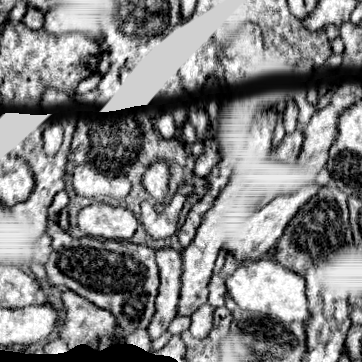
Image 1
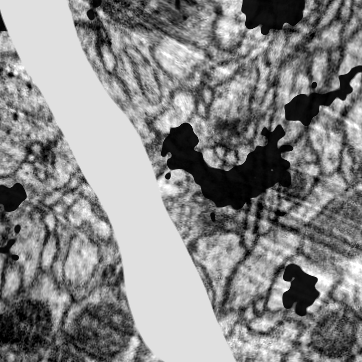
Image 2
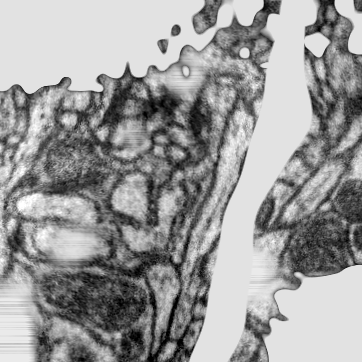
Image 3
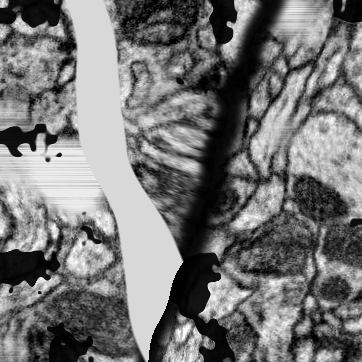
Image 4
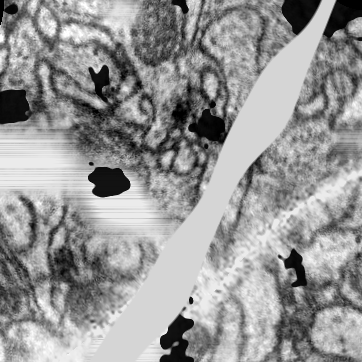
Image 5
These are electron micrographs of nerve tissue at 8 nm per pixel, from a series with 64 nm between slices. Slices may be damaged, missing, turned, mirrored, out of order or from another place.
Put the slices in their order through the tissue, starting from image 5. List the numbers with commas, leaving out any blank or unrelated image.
5, 1, 3, 4, 2

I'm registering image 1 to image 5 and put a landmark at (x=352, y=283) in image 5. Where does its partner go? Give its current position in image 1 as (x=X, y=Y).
(x=295, y=238)

